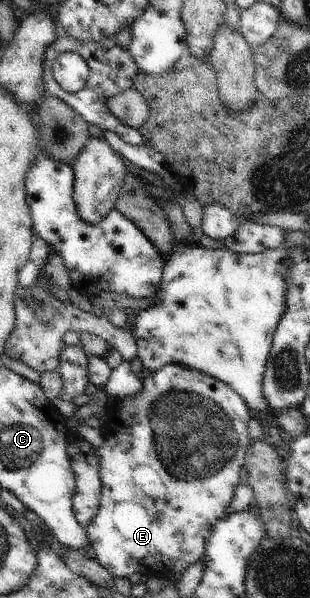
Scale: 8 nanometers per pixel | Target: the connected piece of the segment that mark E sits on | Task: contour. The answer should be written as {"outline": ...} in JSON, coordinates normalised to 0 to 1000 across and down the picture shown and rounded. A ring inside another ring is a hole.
{"outline":[[[548,609],[500,620],[497,627],[455,634],[458,651],[452,657],[426,664],[400,664],[400,677],[387,684],[387,707],[400,711],[400,731],[355,731],[335,734],[332,742],[310,749],[310,761],[323,764],[323,804],[326,833],[316,856],[297,875],[287,875],[274,886],[284,893],[287,908],[313,928],[306,935],[335,952],[348,952],[371,965],[419,965],[426,958],[458,958],[474,965],[584,963],[616,945],[652,935],[665,921],[671,898],[684,891],[684,883],[697,873],[739,851],[742,839],[755,833],[761,814],[774,804],[774,789],[790,769],[797,747],[806,744],[800,729],[800,704],[806,704],[806,684],[797,674],[729,640],[710,634],[645,624],[632,617],[606,617],[574,609]]]}

